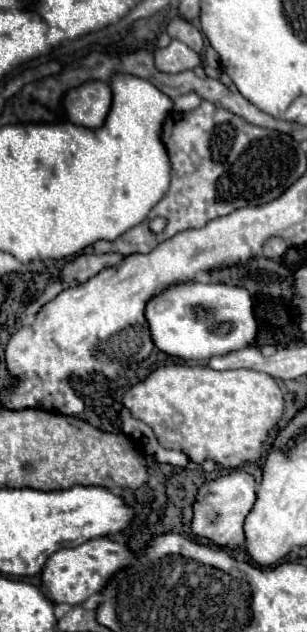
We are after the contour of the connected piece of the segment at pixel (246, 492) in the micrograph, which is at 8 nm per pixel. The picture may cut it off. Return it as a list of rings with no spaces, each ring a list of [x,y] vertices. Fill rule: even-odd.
[[[232,471],[212,481],[206,481],[198,489],[198,495],[194,501],[194,517],[190,523],[192,533],[220,547],[244,545],[244,519],[252,511],[254,501],[256,501],[256,481],[246,471]]]

